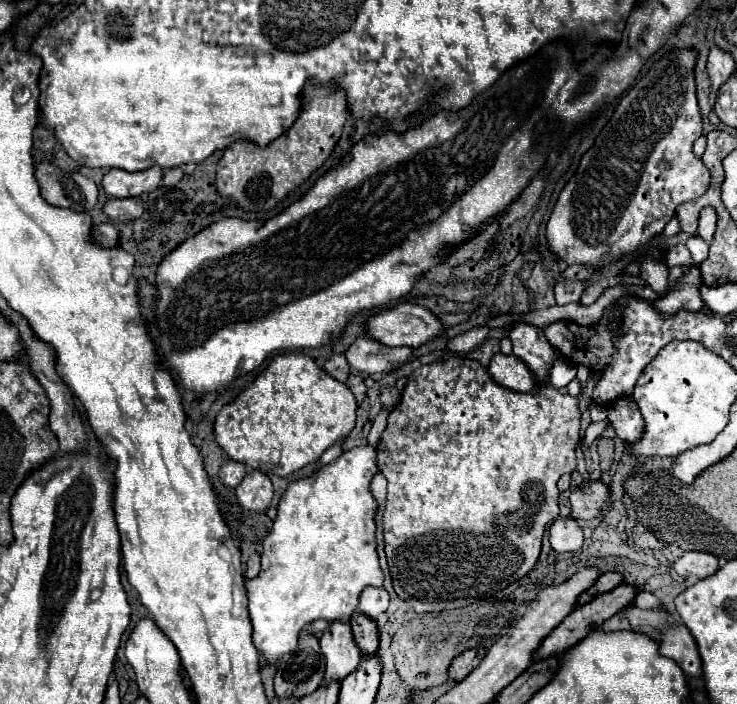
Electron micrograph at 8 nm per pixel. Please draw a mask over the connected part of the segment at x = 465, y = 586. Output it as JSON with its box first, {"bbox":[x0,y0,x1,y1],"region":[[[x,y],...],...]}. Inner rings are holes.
{"bbox":[377,356,599,614],"region":[[[451,356],[447,360],[431,362],[427,366],[417,368],[401,396],[401,402],[391,410],[387,428],[381,434],[381,440],[377,444],[377,466],[379,472],[387,478],[387,508],[383,514],[383,536],[385,536],[385,554],[389,562],[389,572],[393,578],[393,588],[397,596],[405,602],[409,602],[417,614],[425,612],[441,612],[449,608],[465,608],[467,604],[487,598],[515,580],[523,578],[537,562],[539,552],[541,552],[541,538],[545,534],[545,528],[557,518],[559,514],[559,490],[557,490],[557,480],[563,474],[571,474],[575,470],[575,448],[579,446],[581,434],[579,434],[579,398],[585,396],[589,400],[593,399],[593,390],[599,382],[599,374],[590,375],[587,383],[579,396],[569,396],[561,394],[555,388],[547,386],[541,388],[537,394],[517,394],[509,388],[503,388],[493,382],[489,376],[487,368],[483,368],[479,362],[469,360],[469,358],[459,358]],[[429,430],[437,432],[437,438],[427,438]]]}

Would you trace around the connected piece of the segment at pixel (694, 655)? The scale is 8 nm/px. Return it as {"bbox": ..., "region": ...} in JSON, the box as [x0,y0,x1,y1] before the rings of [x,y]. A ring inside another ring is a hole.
{"bbox":[659,624,701,678],"region":[[[677,624],[669,630],[663,632],[661,638],[661,648],[659,652],[679,664],[679,668],[689,676],[689,678],[701,678],[701,656],[697,650],[697,642],[693,640],[691,632],[683,626]]]}

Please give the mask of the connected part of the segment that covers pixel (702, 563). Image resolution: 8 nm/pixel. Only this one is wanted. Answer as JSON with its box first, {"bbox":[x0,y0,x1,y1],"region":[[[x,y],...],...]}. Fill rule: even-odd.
{"bbox":[673,552,719,578],"region":[[[685,552],[679,560],[673,562],[673,568],[679,576],[695,576],[695,578],[705,578],[717,572],[719,564],[713,554],[707,552]]]}

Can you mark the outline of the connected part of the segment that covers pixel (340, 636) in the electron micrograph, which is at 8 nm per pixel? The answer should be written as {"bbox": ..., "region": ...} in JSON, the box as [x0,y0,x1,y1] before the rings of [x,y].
{"bbox":[321,622,361,680],"region":[[[333,622],[331,628],[321,636],[321,652],[327,660],[325,680],[345,680],[349,672],[357,670],[361,652],[355,646],[351,628],[341,622]]]}

